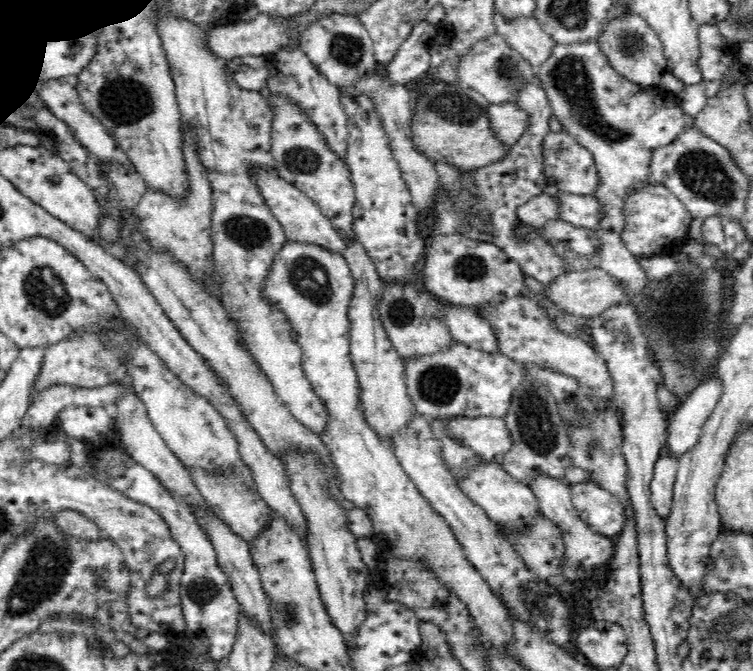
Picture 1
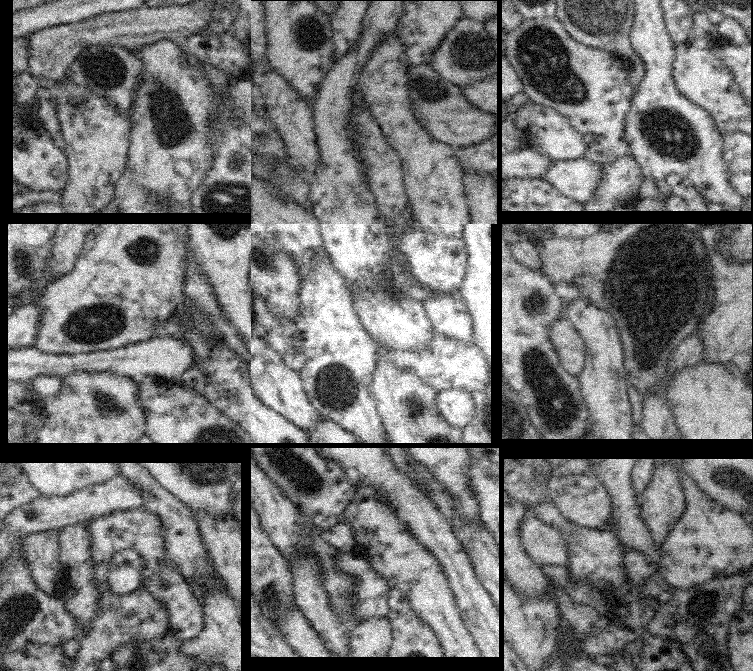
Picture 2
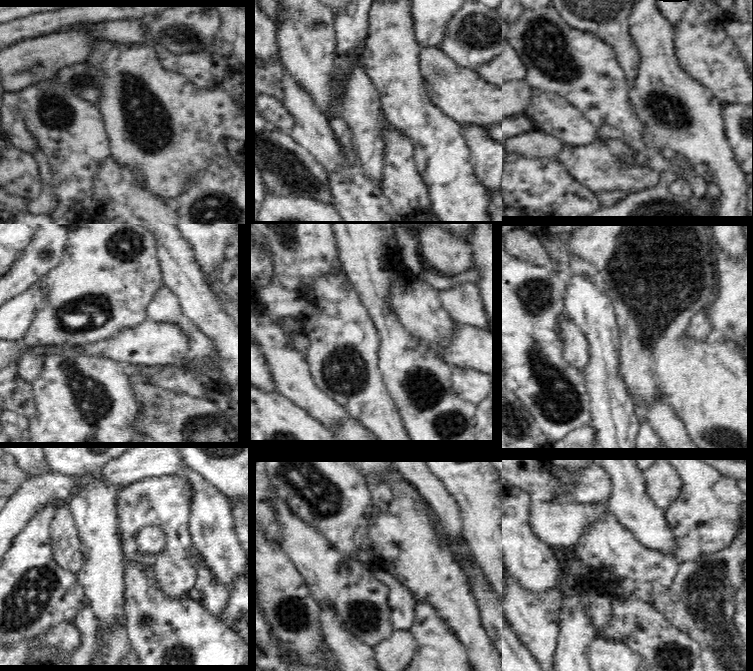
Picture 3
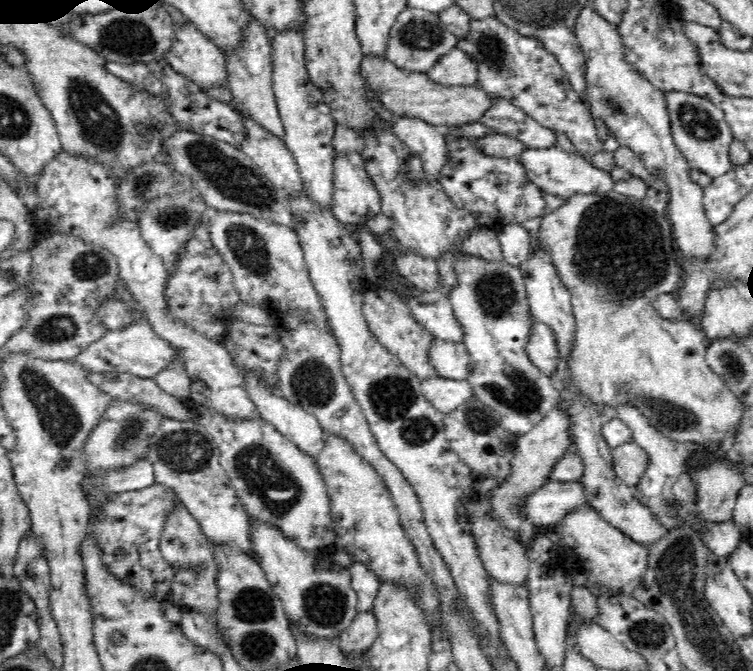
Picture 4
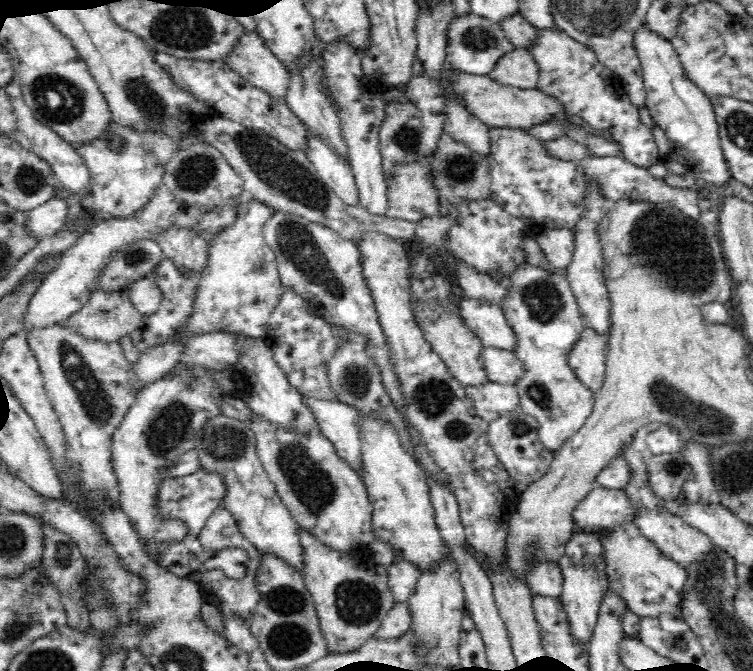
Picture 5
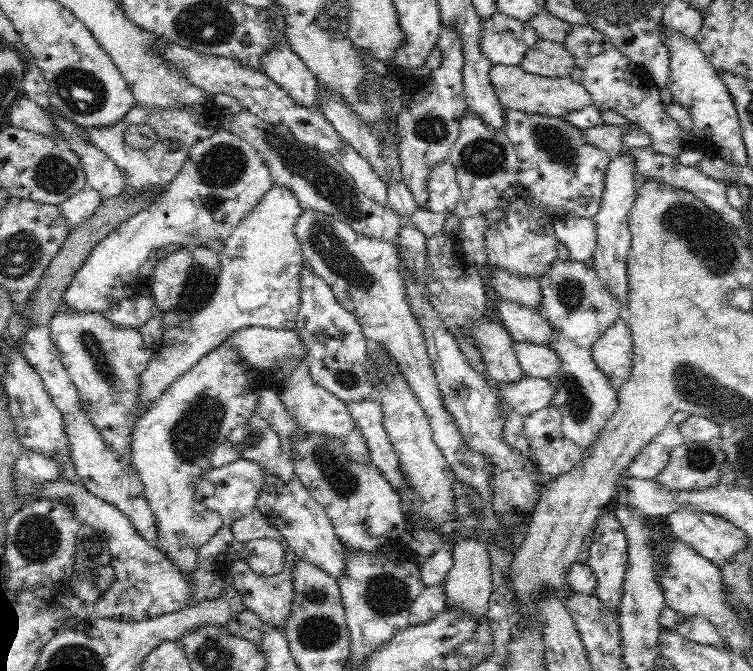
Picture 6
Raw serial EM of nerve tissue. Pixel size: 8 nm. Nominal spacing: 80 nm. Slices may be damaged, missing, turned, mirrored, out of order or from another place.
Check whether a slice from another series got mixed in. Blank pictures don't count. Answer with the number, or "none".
none

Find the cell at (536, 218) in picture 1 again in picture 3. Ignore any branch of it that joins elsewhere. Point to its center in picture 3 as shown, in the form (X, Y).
(537, 144)

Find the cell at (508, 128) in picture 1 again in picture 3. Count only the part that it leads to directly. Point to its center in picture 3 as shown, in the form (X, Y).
(502, 64)

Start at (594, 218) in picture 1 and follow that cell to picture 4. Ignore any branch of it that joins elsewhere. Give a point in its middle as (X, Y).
(556, 172)

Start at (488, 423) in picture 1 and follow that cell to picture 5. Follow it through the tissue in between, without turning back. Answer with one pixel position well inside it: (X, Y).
(492, 401)

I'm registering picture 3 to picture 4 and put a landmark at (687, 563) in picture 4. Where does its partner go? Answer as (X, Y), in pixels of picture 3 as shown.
(714, 587)

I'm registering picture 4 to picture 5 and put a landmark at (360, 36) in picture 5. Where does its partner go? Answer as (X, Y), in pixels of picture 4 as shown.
(304, 39)

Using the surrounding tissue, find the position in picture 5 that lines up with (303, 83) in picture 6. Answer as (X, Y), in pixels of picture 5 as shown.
(279, 90)

